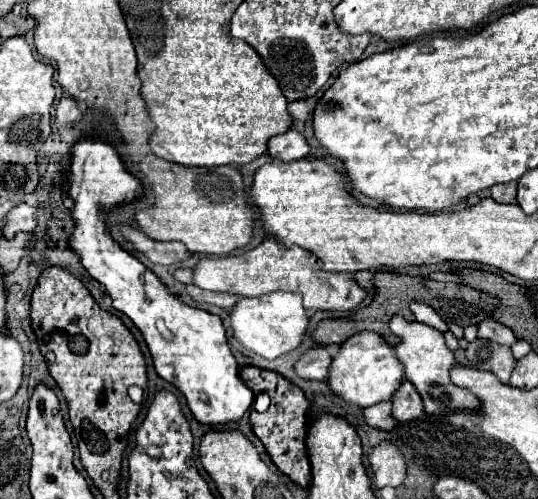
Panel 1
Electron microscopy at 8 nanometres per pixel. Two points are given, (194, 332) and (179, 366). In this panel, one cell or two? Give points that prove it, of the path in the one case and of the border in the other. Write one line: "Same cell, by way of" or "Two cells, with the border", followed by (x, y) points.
Same cell, by way of (197, 356)

